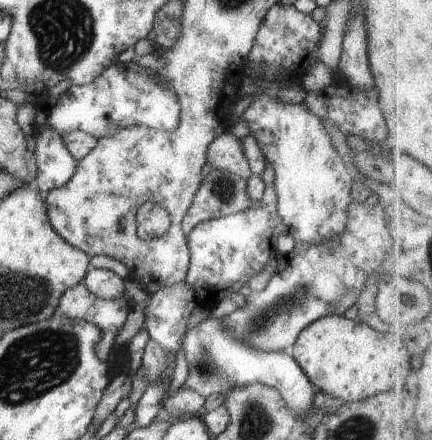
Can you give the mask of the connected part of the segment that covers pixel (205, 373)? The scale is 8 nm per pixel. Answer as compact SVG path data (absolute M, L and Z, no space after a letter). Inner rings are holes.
M209 317L189 331L183 342L183 348L190 368L183 387L193 389L207 398L211 394L225 396L226 391L233 387L263 383L275 387L281 393L287 408L299 421L308 416L317 390L297 361L287 353L265 352L251 348L237 340L229 329L225 329L221 319Z

